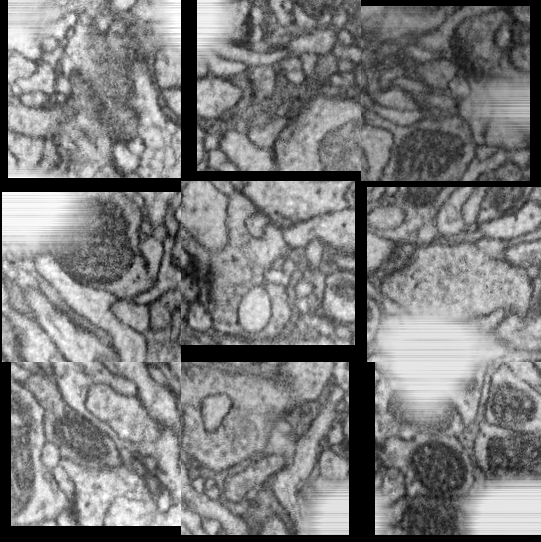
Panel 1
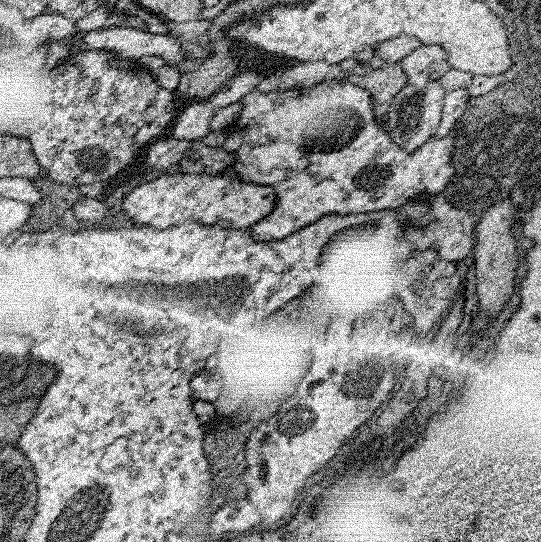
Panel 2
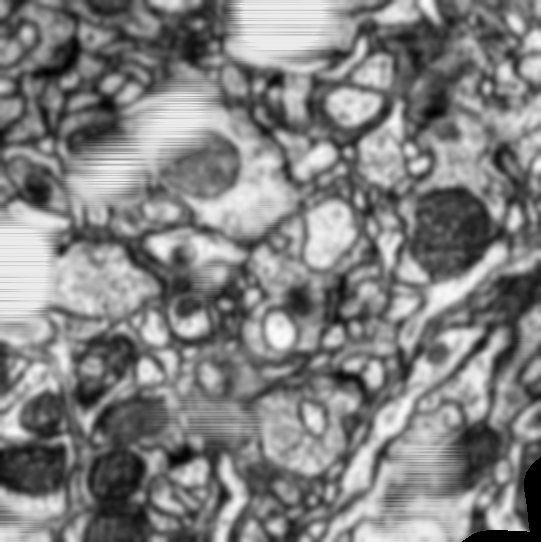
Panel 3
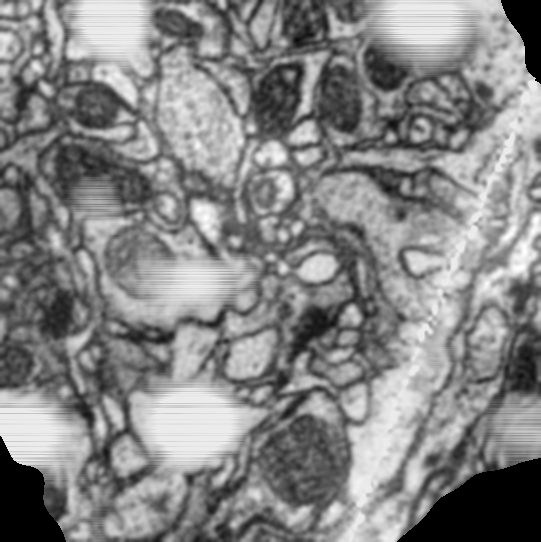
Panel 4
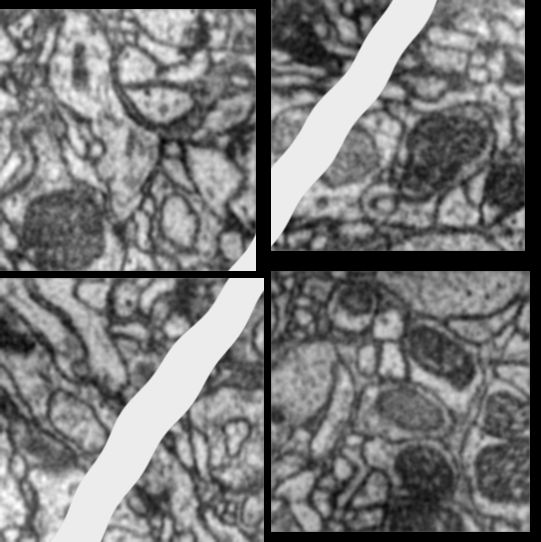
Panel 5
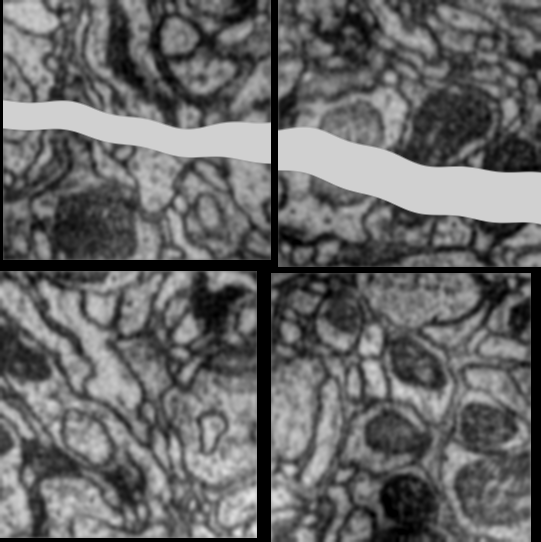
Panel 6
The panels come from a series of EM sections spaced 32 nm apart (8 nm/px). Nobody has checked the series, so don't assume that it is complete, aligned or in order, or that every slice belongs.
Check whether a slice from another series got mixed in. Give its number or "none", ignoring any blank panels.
2

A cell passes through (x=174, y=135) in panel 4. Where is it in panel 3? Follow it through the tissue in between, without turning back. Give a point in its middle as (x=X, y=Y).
(x=88, y=279)

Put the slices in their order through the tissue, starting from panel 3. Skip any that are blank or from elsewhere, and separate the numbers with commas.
3, 1, 4, 5, 6

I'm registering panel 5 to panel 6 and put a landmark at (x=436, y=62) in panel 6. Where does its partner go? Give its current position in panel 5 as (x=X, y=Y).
(x=427, y=84)

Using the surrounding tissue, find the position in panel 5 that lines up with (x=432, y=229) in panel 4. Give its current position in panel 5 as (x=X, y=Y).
(x=258, y=458)

